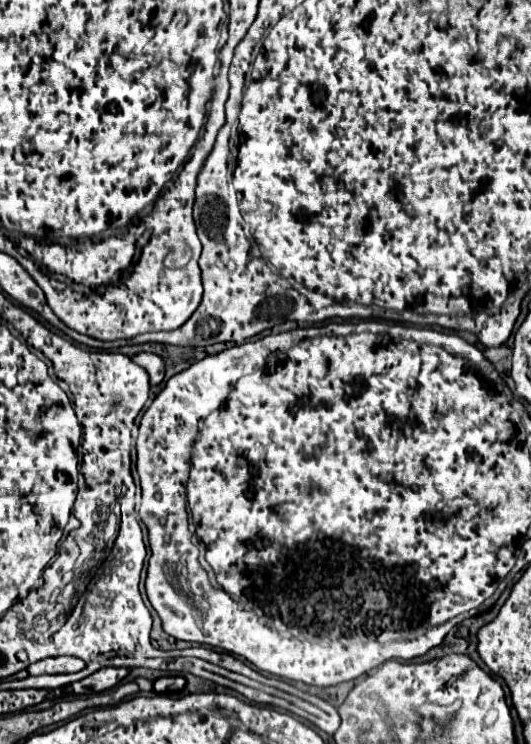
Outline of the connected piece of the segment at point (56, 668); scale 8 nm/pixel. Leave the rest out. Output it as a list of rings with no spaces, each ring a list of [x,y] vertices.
[[[58,656],[58,658],[44,658],[40,662],[34,662],[28,666],[28,672],[32,676],[40,674],[64,674],[64,672],[78,672],[84,668],[84,662],[76,656]]]

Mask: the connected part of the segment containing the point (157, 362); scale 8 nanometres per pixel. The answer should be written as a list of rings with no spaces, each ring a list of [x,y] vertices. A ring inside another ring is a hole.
[[[142,352],[142,354],[132,356],[132,360],[138,362],[150,374],[150,384],[152,386],[156,386],[156,384],[160,384],[164,380],[164,360],[160,356]]]

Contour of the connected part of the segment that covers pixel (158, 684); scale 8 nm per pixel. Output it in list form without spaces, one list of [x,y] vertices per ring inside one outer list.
[[[162,676],[158,680],[154,680],[154,690],[158,694],[172,694],[182,690],[186,684],[186,680],[182,676]]]

